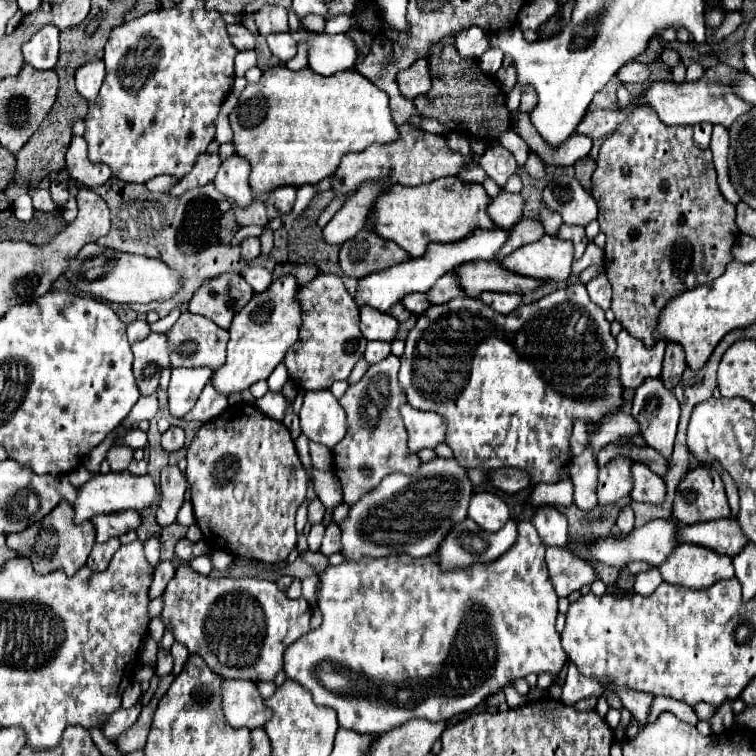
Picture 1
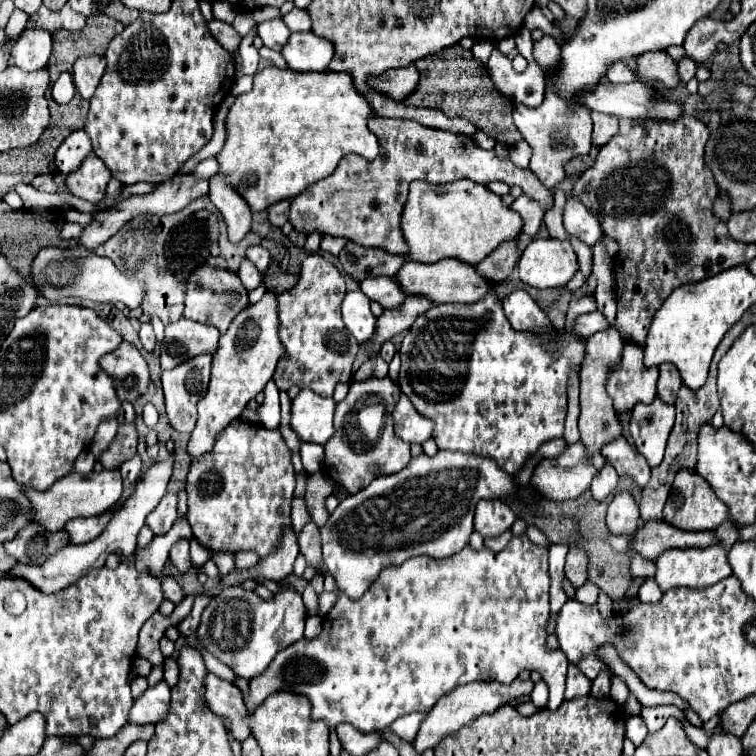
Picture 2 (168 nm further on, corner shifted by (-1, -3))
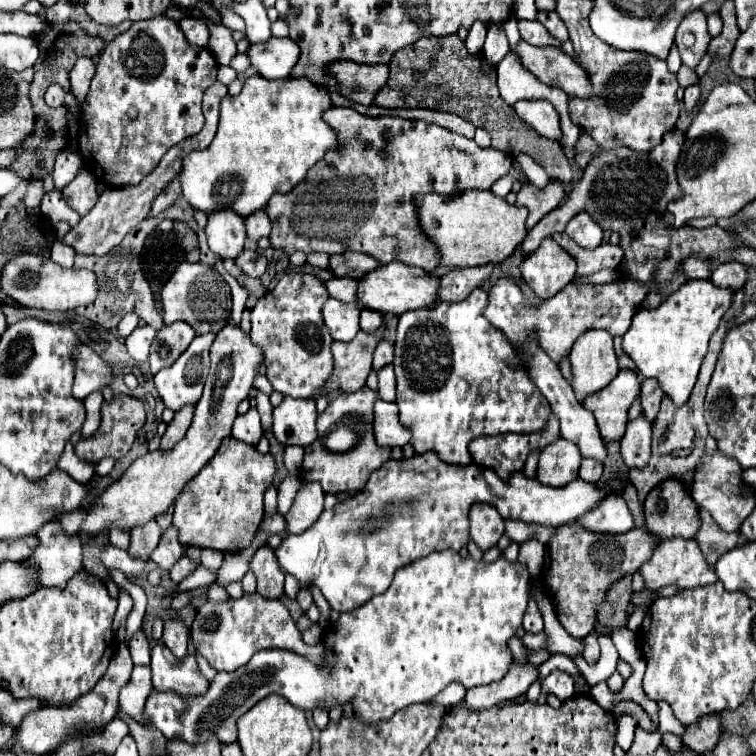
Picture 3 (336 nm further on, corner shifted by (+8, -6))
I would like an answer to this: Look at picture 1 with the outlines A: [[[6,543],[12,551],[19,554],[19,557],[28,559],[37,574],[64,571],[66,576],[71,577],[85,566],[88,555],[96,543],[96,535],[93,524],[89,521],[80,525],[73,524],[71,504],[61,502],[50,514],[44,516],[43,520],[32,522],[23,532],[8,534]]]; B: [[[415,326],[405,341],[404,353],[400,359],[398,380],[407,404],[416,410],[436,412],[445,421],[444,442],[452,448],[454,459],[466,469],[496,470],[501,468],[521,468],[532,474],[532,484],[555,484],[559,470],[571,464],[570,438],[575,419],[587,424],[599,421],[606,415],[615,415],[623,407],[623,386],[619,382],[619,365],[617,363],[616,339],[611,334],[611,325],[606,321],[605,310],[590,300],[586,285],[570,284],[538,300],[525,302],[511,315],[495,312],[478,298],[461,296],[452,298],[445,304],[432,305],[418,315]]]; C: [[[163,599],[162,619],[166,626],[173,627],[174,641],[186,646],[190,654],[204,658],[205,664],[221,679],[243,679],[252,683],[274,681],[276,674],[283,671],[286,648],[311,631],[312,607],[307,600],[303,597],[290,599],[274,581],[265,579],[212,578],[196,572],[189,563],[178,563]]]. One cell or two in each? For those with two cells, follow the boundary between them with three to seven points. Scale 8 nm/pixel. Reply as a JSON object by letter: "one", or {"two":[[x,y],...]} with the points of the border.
{"A":"one","B":"one","C":"one"}

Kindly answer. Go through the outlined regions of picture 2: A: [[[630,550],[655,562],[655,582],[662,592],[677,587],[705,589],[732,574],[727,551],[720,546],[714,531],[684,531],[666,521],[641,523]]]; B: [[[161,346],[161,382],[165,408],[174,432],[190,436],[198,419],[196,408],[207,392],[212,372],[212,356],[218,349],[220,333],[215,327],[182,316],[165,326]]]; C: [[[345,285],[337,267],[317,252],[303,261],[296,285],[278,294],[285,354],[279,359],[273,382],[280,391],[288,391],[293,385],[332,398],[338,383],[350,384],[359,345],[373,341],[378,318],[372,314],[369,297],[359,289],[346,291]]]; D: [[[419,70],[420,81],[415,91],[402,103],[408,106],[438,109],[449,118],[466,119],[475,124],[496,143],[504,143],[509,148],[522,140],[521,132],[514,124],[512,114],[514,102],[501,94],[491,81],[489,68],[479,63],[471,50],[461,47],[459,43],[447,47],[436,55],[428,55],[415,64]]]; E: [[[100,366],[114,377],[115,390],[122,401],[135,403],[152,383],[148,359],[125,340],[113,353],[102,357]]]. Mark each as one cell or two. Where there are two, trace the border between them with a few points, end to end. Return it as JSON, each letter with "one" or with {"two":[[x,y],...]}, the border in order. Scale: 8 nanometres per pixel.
{"A":{"two":[[719,546],[668,548],[655,561]]},"B":{"two":[[211,356],[208,353],[201,353],[177,364],[173,368],[162,370]]},"C":{"two":[[346,291],[340,304],[342,323],[359,344]]},"D":"one","E":"one"}

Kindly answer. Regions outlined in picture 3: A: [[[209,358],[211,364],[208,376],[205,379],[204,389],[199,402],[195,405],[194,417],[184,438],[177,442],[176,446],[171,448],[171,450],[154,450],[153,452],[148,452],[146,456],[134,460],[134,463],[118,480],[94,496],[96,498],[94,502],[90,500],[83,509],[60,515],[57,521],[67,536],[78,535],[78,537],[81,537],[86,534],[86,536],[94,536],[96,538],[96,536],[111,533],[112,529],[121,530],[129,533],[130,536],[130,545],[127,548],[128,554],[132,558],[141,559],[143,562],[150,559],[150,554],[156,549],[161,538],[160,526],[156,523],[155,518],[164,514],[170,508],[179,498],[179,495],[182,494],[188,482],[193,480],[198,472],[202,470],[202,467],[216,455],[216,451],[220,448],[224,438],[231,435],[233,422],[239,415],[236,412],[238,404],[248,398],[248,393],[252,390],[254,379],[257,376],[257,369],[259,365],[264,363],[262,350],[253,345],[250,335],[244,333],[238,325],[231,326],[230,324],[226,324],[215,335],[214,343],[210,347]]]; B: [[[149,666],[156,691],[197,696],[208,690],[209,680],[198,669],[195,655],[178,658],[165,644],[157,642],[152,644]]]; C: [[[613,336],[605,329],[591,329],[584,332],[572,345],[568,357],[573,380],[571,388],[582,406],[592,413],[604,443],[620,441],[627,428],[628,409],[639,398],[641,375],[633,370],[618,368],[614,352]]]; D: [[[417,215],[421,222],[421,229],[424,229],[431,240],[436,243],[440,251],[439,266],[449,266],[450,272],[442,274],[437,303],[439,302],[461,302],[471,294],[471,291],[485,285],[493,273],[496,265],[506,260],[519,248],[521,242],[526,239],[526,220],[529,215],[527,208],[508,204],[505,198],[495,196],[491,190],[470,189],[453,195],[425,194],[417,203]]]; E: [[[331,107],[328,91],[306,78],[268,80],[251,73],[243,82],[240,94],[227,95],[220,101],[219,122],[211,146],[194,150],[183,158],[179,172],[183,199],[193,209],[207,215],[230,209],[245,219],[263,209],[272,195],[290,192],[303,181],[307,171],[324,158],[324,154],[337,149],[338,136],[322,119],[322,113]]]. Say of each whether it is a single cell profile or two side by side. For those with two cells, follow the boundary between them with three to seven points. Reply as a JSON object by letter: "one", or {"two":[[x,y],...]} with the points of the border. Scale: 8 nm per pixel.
{"A":{"two":[[155,519],[134,527],[128,532]]},"B":"one","C":{"two":[[620,369],[606,385],[590,393],[581,402]]},"D":{"two":[[495,265],[490,262],[483,265],[452,268]]},"E":"one"}

